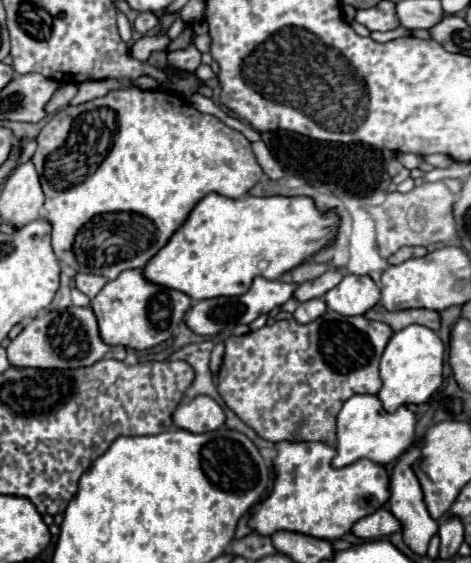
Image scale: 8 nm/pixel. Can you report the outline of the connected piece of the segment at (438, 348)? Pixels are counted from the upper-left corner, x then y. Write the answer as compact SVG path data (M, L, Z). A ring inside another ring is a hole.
M412 324L396 332L384 348L380 360L380 378L382 388L376 394L386 412L396 412L398 406L424 404L430 396L442 386L442 368L444 368L444 344L436 332L430 328Z

